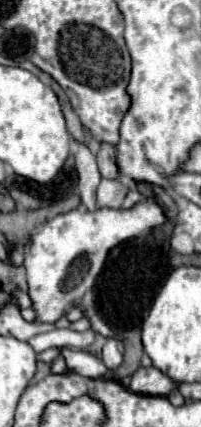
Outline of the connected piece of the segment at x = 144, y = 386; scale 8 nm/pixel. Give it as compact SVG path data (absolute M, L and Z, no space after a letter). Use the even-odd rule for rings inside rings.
M139 367L131 377L131 391L141 395L169 395L177 385L155 367Z

